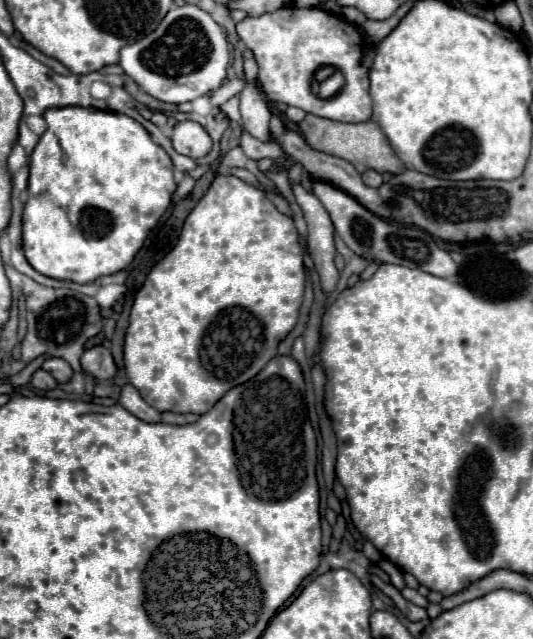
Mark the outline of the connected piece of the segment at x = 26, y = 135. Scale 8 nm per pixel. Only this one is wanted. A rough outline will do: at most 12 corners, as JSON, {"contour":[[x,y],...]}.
{"contour":[[20,122],[20,144],[26,154],[32,154],[38,136],[26,122]]}

